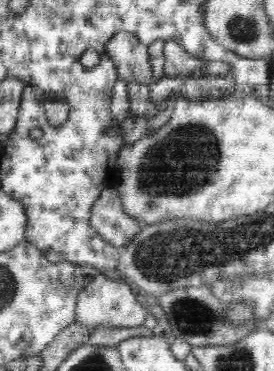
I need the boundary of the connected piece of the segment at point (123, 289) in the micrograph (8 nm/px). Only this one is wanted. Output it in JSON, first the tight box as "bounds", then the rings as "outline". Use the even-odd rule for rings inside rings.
{"bounds":[75,274,149,331],"outline":[[[100,274],[78,294],[75,321],[93,331],[99,325],[107,327],[136,327],[149,316],[134,296],[135,289],[126,281],[111,281]]]}

